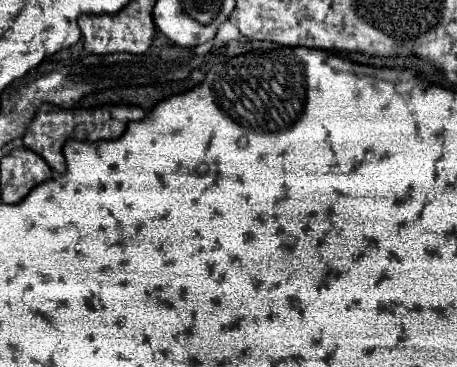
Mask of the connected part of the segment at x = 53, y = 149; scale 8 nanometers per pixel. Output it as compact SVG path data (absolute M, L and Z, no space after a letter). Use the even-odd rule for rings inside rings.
M44 104L40 106L32 124L26 128L26 134L22 140L24 140L24 146L36 152L38 156L42 156L56 174L64 174L66 162L62 156L62 146L66 138L72 138L72 136L64 132L64 110L52 104ZM48 112L60 112L60 114L48 114Z

